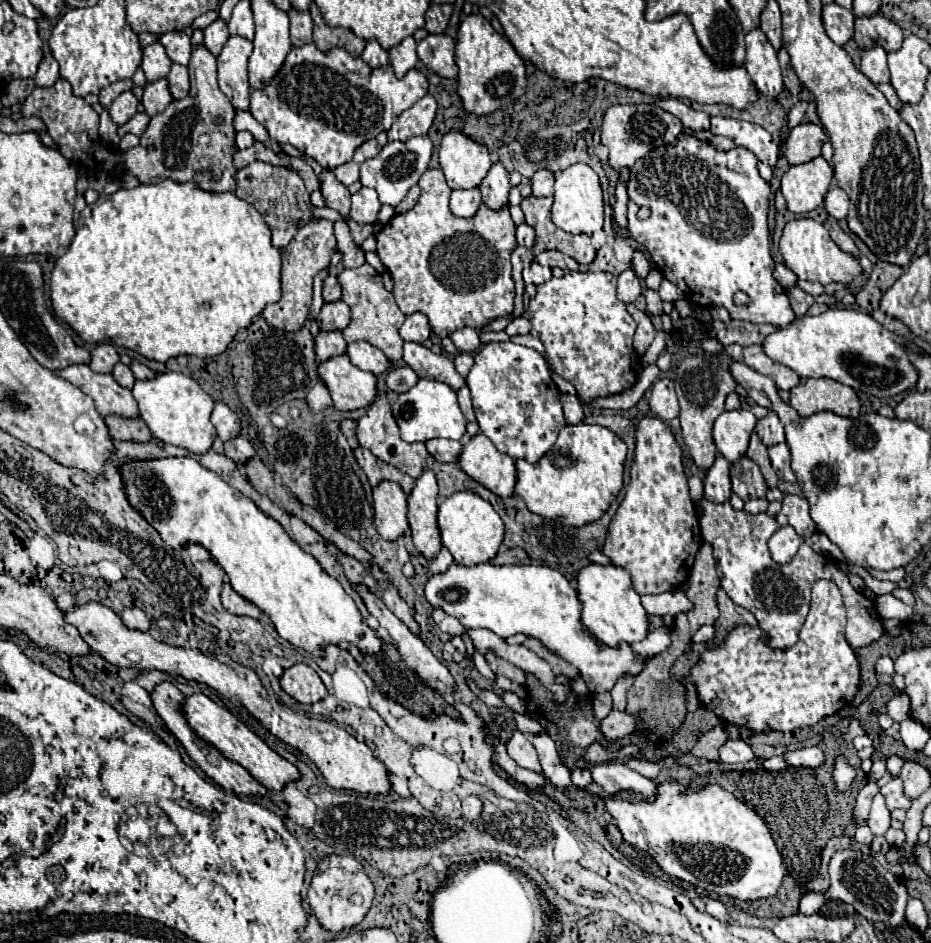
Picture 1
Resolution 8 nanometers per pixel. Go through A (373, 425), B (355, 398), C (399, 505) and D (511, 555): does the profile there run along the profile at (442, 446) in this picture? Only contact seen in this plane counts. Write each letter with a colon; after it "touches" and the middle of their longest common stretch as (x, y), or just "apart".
A: touches (426, 449)
B: apart
C: apart
D: apart

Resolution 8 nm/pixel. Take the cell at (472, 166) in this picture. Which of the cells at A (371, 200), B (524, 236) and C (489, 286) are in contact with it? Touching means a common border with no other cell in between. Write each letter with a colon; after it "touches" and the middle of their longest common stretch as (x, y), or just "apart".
A: apart
B: apart
C: touches (444, 179)

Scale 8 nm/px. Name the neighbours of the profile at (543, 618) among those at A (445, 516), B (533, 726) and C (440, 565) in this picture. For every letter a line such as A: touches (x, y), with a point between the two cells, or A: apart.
A: touches (472, 565)
B: apart
C: touches (445, 571)

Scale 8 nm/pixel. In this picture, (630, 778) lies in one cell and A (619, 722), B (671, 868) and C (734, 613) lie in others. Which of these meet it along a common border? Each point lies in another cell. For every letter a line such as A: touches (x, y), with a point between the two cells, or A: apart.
A: apart
B: touches (602, 790)
C: apart

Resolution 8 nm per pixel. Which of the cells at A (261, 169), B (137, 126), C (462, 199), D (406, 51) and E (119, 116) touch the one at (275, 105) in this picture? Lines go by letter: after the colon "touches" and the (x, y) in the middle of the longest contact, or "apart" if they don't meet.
A: apart
B: apart
C: apart
D: touches (403, 75)
E: apart

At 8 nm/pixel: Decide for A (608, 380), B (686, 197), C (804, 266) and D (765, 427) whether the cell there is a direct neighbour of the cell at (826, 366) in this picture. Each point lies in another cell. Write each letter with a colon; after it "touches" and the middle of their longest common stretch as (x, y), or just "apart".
A: apart
B: touches (787, 325)
C: apart
D: apart

